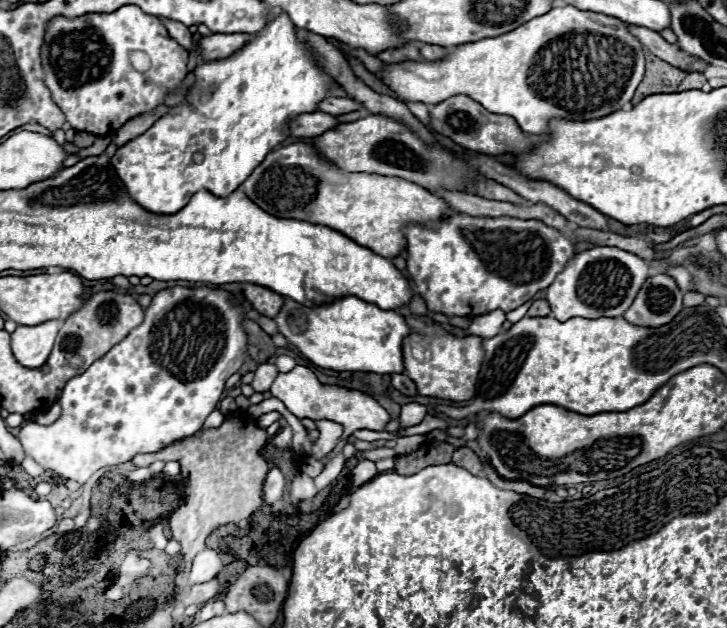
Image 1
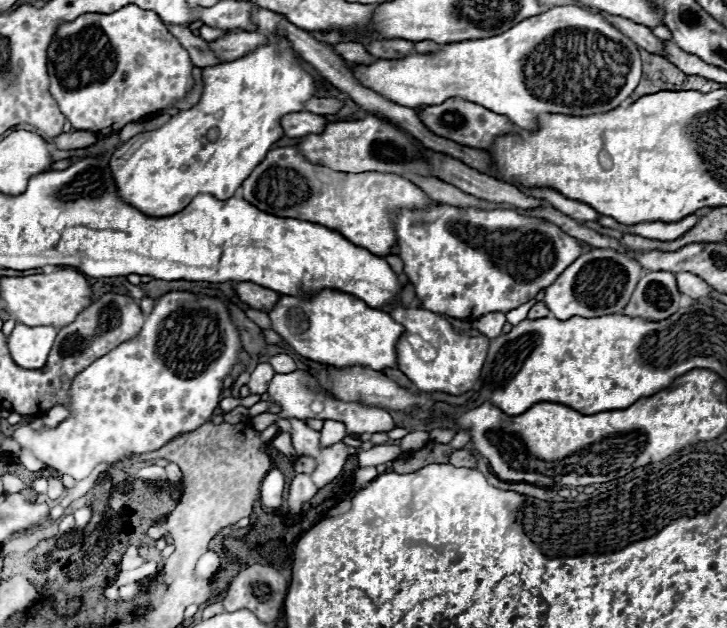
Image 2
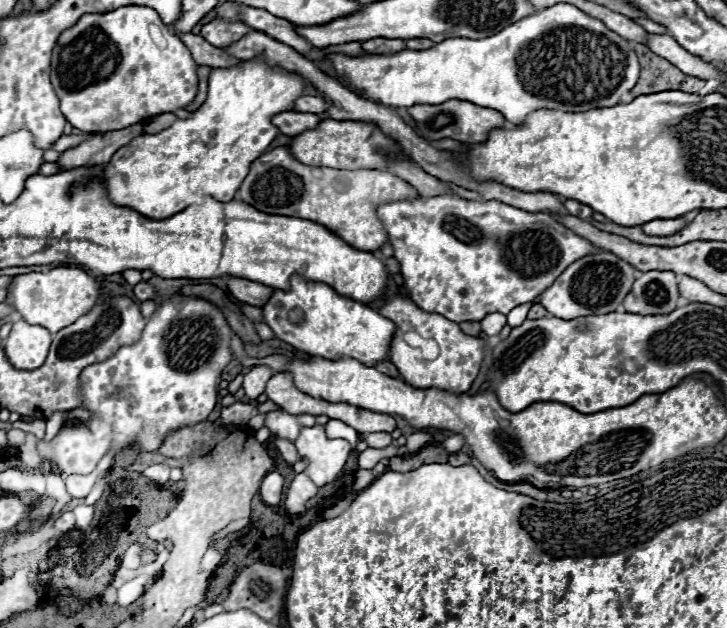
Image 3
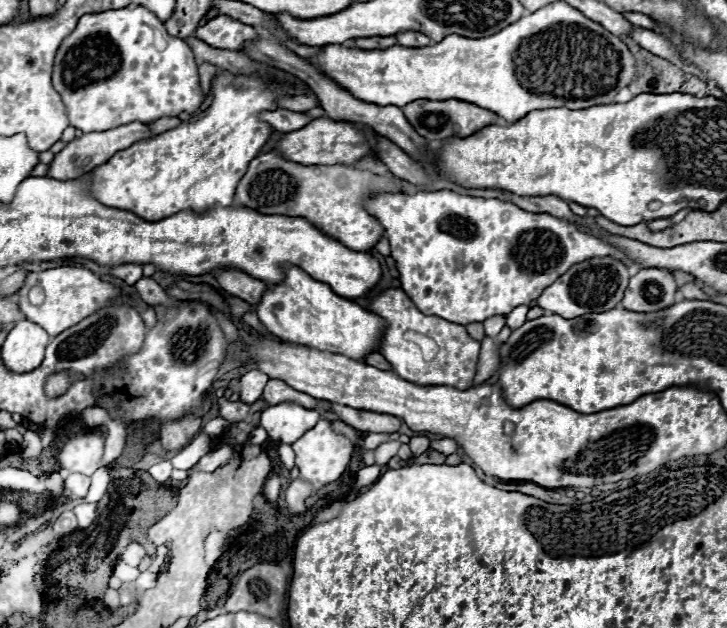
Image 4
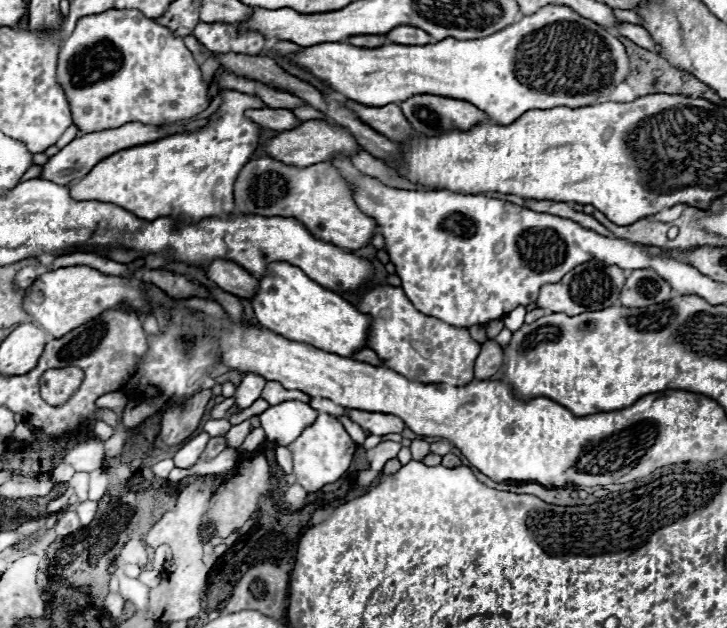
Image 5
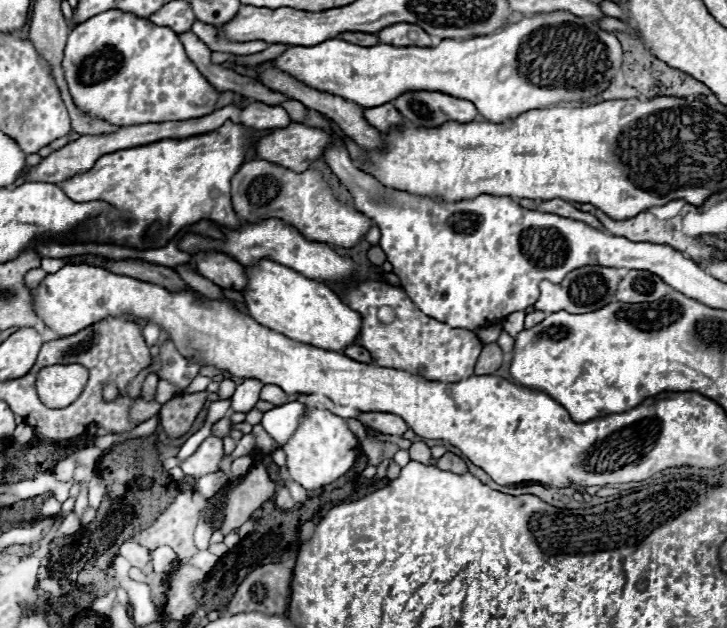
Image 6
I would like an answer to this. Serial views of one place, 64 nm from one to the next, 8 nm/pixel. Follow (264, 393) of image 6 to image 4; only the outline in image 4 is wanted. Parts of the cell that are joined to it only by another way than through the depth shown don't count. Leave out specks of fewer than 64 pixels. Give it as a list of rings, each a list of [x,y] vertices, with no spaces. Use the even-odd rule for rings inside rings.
[[[268,380],[262,398],[274,406],[274,404],[282,404],[282,402],[298,402],[304,408],[316,408],[316,400],[310,398],[308,394],[302,394],[294,388],[290,388],[288,384],[284,384],[282,380]]]

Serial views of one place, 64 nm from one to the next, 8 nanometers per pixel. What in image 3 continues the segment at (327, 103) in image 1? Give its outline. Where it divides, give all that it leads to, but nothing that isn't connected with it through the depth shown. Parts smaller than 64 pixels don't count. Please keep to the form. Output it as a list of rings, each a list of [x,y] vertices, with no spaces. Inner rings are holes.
[[[302,96],[294,102],[294,112],[318,114],[318,112],[324,112],[324,110],[328,110],[328,104],[320,96]]]

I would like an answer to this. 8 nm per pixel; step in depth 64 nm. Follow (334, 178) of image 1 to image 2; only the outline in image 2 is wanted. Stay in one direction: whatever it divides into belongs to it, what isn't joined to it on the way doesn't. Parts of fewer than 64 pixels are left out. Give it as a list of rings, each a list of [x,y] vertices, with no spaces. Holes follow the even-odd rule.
[[[296,146],[276,148],[242,182],[240,194],[258,210],[282,218],[298,218],[328,226],[352,244],[386,256],[396,244],[390,214],[400,208],[426,208],[432,200],[410,180],[382,172],[336,172],[326,166],[310,164]]]

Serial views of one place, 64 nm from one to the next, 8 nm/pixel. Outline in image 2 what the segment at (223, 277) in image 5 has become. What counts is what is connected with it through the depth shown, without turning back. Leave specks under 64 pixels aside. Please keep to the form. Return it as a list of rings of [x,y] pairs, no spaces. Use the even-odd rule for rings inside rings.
[[[236,282],[234,290],[242,302],[246,302],[248,306],[252,306],[256,310],[264,310],[264,312],[268,312],[278,302],[278,296],[280,296],[274,290],[268,290],[264,286],[252,284],[252,282]]]

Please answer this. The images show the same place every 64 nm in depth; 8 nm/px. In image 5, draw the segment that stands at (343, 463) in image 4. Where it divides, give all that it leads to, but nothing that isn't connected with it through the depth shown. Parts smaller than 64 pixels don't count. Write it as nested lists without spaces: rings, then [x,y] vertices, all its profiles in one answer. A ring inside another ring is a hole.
[[[318,412],[314,424],[306,426],[302,434],[292,444],[288,444],[288,450],[292,452],[292,474],[296,476],[296,482],[302,484],[308,492],[316,492],[324,484],[336,482],[350,468],[356,444],[352,442],[338,418],[326,412]]]

